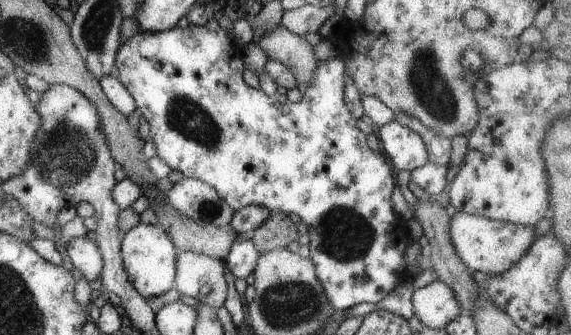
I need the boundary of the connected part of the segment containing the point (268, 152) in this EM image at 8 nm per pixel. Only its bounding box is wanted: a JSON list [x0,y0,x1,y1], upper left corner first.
[115,17,410,311]

